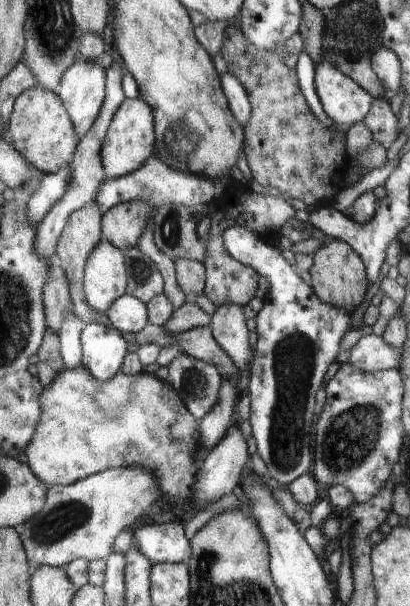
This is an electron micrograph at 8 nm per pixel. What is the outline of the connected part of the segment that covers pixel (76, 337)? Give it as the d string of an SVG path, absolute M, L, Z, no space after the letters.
M73 311L65 314L63 327L58 333L60 354L67 370L77 369L82 365L82 345L80 333L83 323Z

